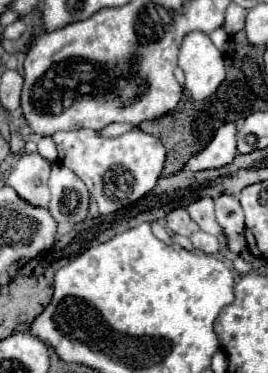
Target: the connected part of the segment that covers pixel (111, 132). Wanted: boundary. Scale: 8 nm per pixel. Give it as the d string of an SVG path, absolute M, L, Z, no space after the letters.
M112 123L112 125L108 125L106 129L102 129L102 131L98 131L100 135L106 135L106 137L118 137L118 135L122 135L122 133L128 133L128 131L132 131L134 129L134 125L130 125L130 123Z

